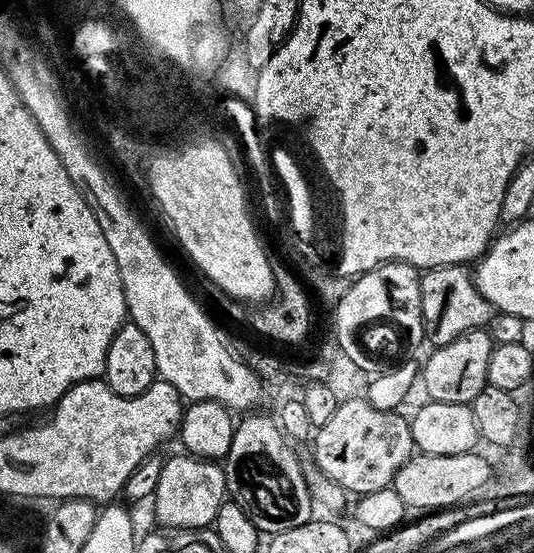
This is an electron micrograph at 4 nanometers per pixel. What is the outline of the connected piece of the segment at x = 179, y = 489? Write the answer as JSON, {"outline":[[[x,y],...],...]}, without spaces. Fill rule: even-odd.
{"outline":[[[178,454],[163,461],[161,478],[157,478],[153,505],[155,516],[163,528],[205,528],[214,525],[217,510],[228,499],[227,483],[222,467],[213,460]]]}

